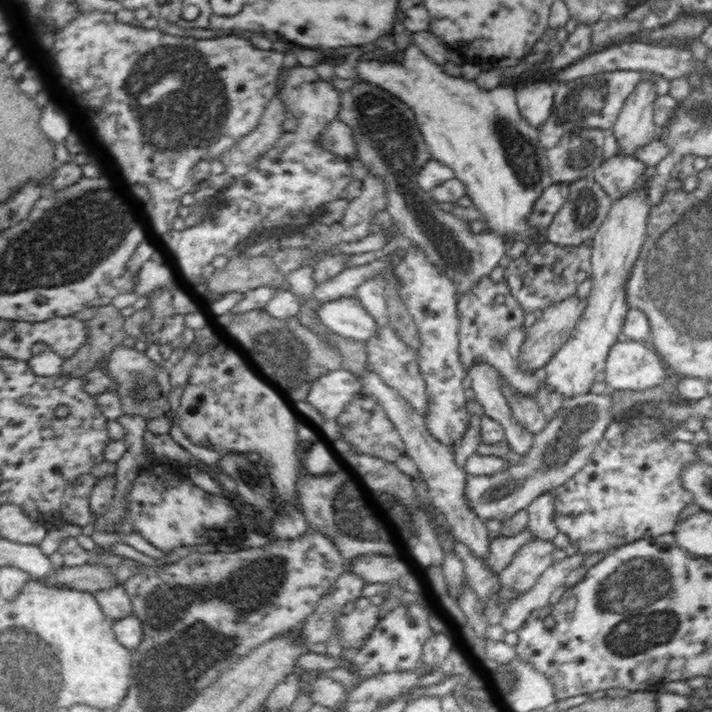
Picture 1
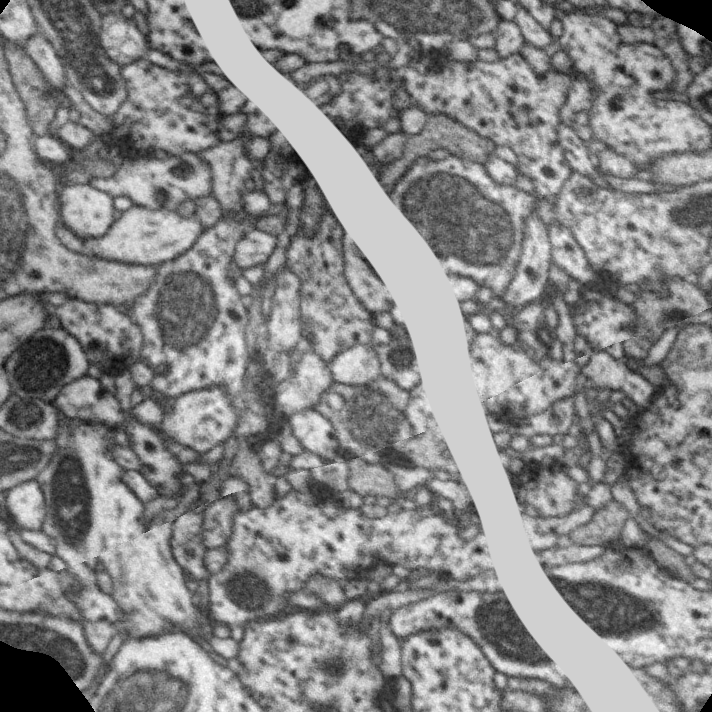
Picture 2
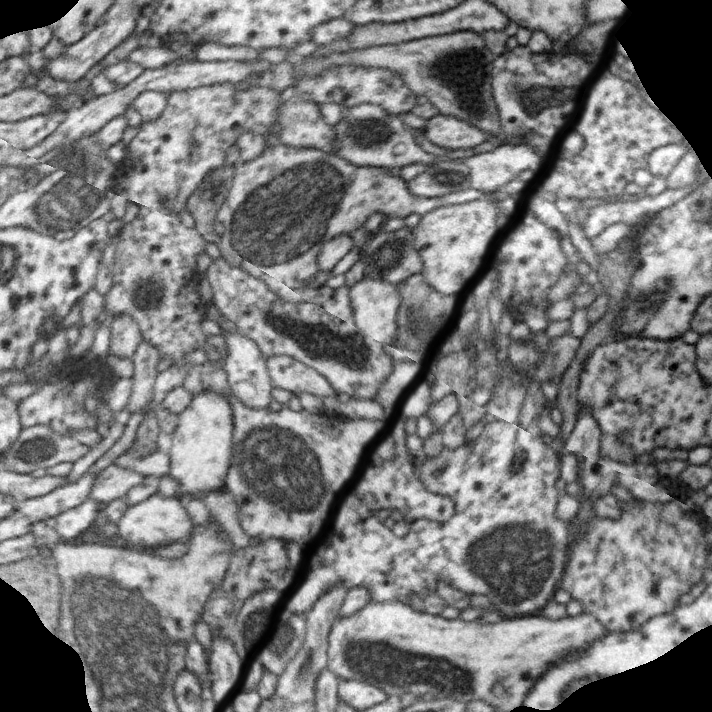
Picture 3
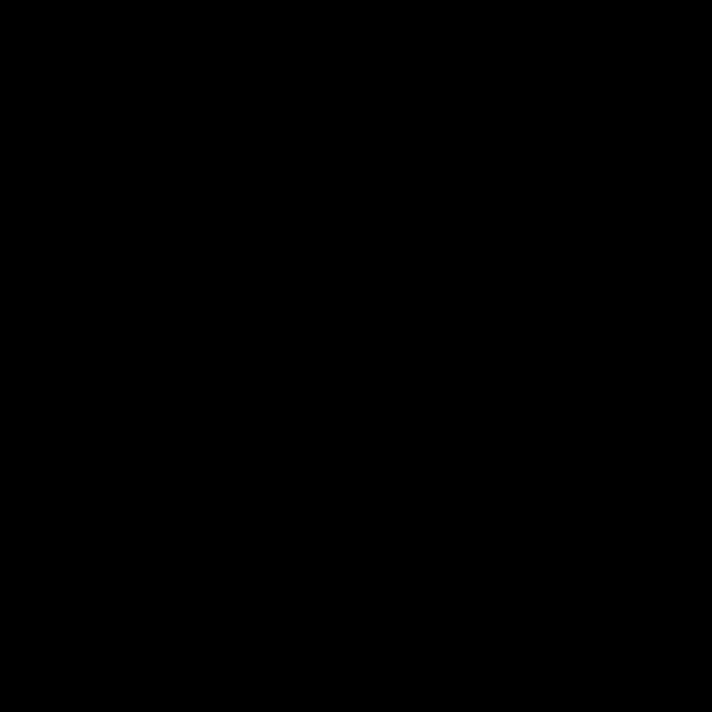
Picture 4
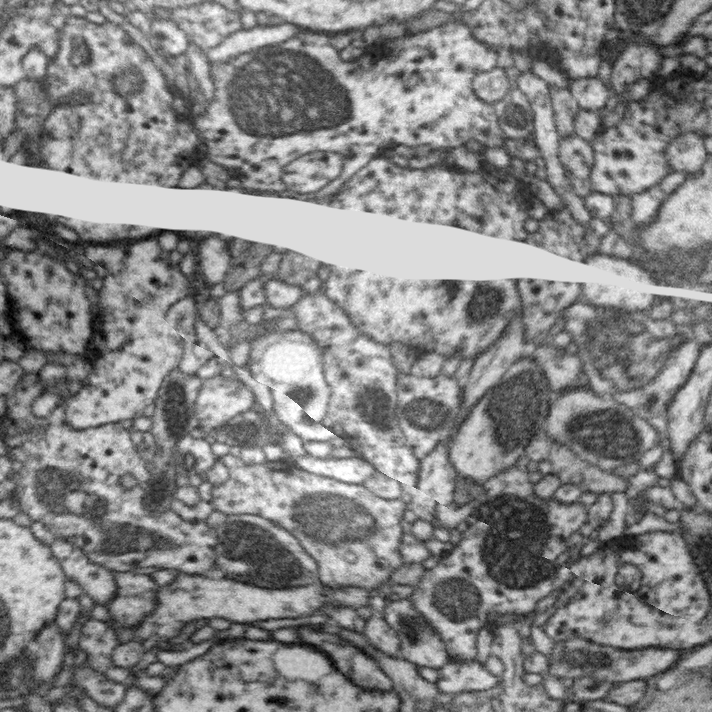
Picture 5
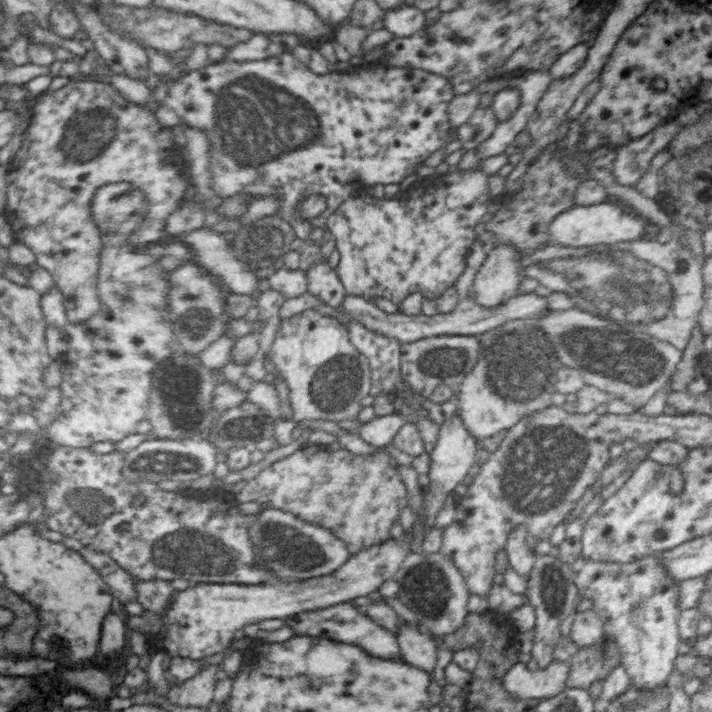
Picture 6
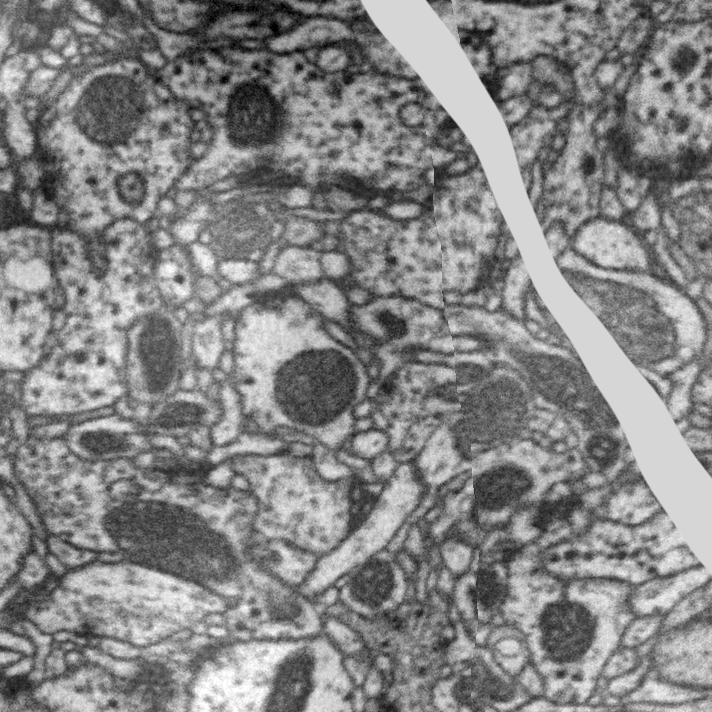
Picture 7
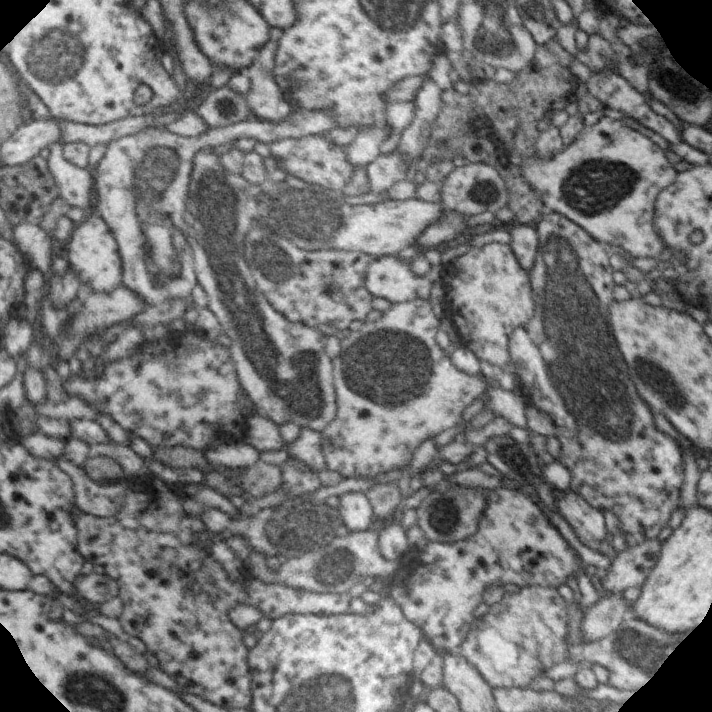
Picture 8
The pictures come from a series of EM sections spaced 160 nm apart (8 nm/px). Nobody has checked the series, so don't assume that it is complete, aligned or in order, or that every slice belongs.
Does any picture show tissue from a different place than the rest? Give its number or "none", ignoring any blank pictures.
none

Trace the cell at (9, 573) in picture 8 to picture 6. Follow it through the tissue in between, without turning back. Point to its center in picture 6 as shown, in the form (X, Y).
(403, 21)

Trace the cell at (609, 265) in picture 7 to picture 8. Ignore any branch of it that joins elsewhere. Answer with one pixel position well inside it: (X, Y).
(94, 255)

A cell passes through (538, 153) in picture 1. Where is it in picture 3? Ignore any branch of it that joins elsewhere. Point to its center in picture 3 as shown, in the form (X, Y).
(389, 645)

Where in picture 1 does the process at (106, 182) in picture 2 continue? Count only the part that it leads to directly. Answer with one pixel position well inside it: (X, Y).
(561, 449)

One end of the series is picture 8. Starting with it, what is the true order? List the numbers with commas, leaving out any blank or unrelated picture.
8, 7, 6, 5, 3, 2, 1

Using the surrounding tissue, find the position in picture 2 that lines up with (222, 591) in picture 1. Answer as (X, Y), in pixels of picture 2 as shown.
(629, 241)

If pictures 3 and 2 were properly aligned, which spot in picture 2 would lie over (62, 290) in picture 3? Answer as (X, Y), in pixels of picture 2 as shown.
(286, 42)

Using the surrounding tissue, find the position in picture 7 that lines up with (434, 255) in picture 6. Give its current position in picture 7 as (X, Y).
(462, 272)

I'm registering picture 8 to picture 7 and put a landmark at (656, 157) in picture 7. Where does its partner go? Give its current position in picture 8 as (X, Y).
(13, 254)

